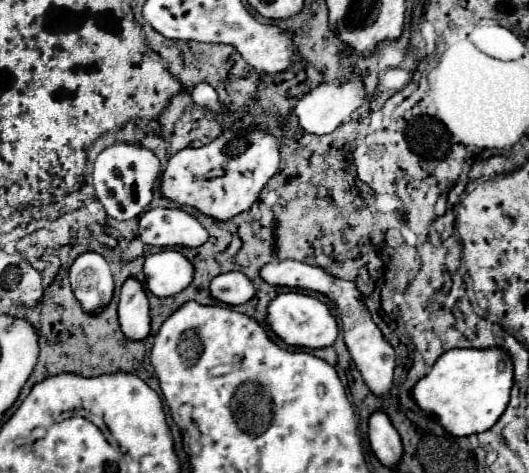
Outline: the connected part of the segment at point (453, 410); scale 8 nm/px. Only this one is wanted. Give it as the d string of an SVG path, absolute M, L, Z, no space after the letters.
M455 348L447 350L423 376L413 398L423 414L435 414L437 422L455 436L471 436L489 430L509 404L513 386L513 364L501 348Z

